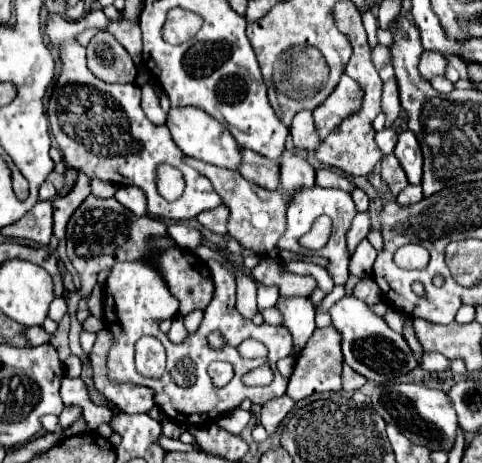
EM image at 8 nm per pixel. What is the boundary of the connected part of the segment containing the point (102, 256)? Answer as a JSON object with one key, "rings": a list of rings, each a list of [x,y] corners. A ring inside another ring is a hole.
{"rings":[[[88,195],[82,205],[72,213],[68,227],[66,227],[66,243],[68,243],[68,257],[72,261],[72,265],[76,267],[76,271],[80,273],[82,279],[82,289],[78,291],[68,291],[68,314],[70,315],[70,331],[69,346],[73,354],[77,355],[82,361],[81,379],[87,385],[90,398],[96,405],[105,404],[120,409],[100,392],[95,389],[93,381],[93,370],[85,353],[83,352],[79,335],[82,325],[76,318],[76,312],[79,301],[90,295],[92,287],[96,285],[96,275],[102,269],[112,269],[118,261],[134,261],[134,259],[142,259],[144,257],[144,249],[146,249],[146,239],[150,235],[166,235],[166,225],[144,215],[144,217],[136,217],[134,213],[128,213],[128,209],[124,209],[124,205],[120,205],[114,197],[112,199],[98,199],[94,195]]]}

